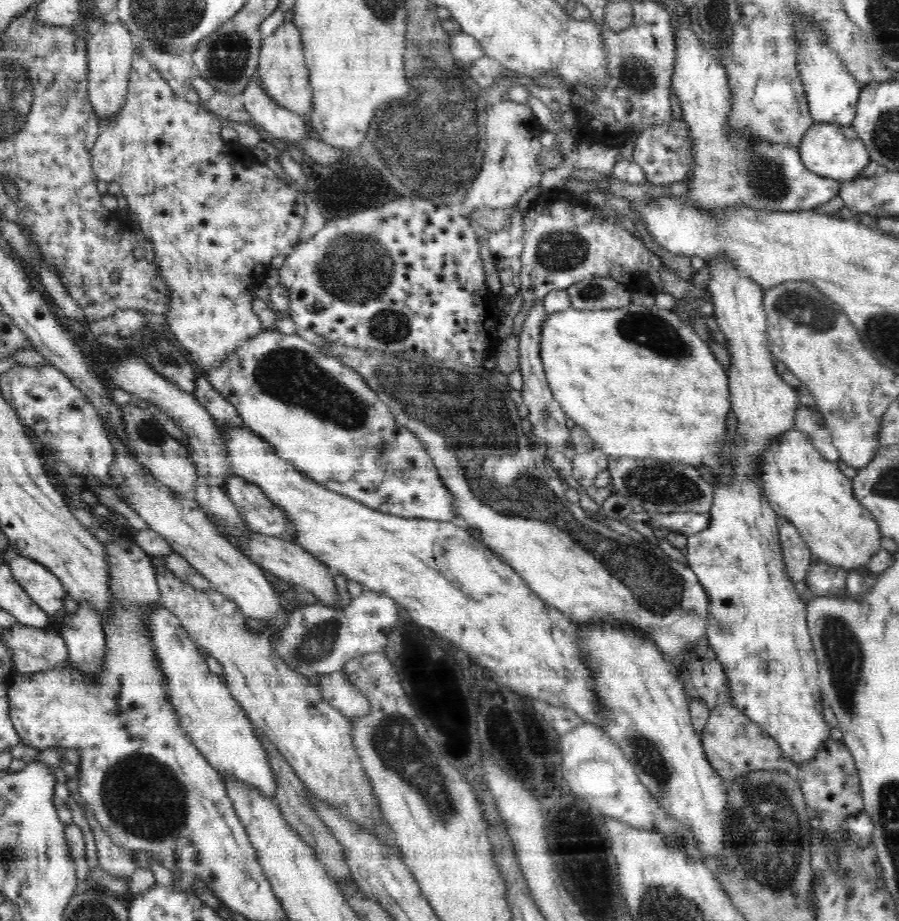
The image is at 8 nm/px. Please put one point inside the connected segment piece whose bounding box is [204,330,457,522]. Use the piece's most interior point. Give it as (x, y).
(319, 415)

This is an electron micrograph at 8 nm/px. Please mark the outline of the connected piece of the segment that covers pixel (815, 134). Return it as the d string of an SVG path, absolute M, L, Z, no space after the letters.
M815 122L807 128L797 147L808 170L823 177L836 179L840 183L858 178L862 169L871 161L865 144L853 126Z

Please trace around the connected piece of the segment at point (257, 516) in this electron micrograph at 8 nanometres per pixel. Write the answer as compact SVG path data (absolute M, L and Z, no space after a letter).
M233 475L224 484L224 489L250 531L290 543L297 542L297 532L292 523L286 519L286 515L282 515L278 507L270 503L260 487Z

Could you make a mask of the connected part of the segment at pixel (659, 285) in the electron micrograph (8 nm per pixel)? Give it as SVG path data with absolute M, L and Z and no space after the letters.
M567 200L544 204L542 214L542 202L538 202L524 218L519 290L523 304L512 333L520 335L525 316L537 300L542 301L549 292L570 288L572 284L596 275L611 278L631 292L667 292L676 298L692 295L698 300L704 295L710 296L708 288L694 287L665 267L662 261L644 241L612 218L600 217L596 211L582 210L581 204L571 204Z

